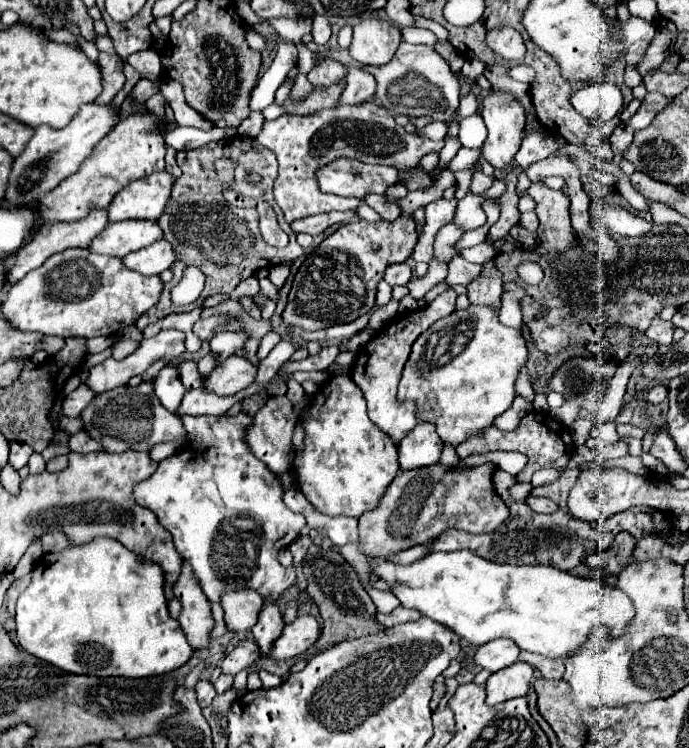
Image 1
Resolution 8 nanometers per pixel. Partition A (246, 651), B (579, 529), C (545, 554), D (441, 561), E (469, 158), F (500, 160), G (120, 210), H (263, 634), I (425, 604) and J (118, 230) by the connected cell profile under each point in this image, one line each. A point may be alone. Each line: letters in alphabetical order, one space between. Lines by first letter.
A
B C
D I
E
F
G
H
J

